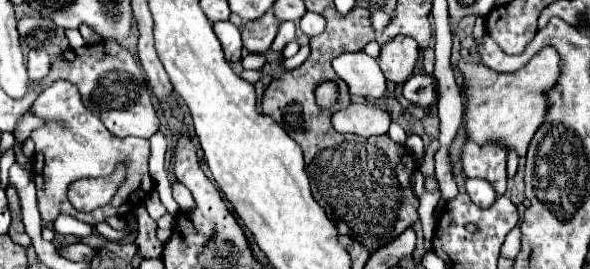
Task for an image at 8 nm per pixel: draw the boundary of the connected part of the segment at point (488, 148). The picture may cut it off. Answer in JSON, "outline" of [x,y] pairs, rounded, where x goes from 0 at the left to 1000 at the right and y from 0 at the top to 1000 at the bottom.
{"outline":[[[786,524],[780,599],[786,643],[793,658],[817,658],[831,665],[844,725],[858,710],[858,584],[861,554],[844,532],[820,532],[810,539],[803,524]]]}

